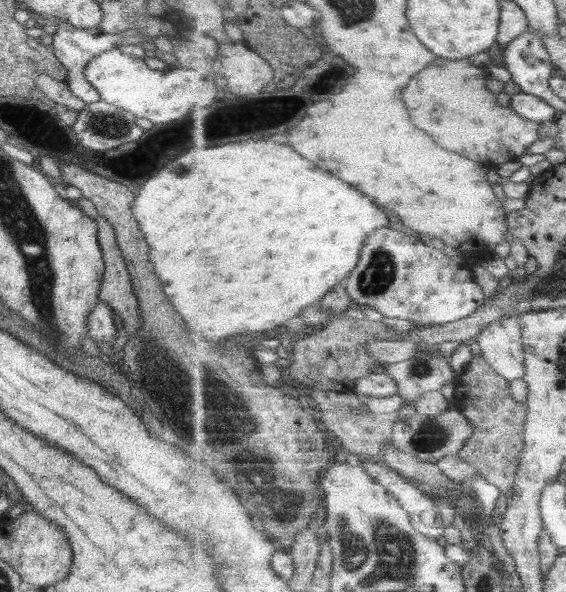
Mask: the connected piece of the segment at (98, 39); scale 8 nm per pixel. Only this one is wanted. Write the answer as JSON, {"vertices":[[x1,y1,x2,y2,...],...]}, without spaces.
{"vertices":[[56,24,56,31,52,35,52,49,58,62,65,68,65,83,67,84,69,93,79,98,84,104,96,102,99,99,95,88,84,77,84,67,95,56,102,54,110,49,119,48,124,44,126,34,124,32,116,33,94,33,85,29,65,28]]}

